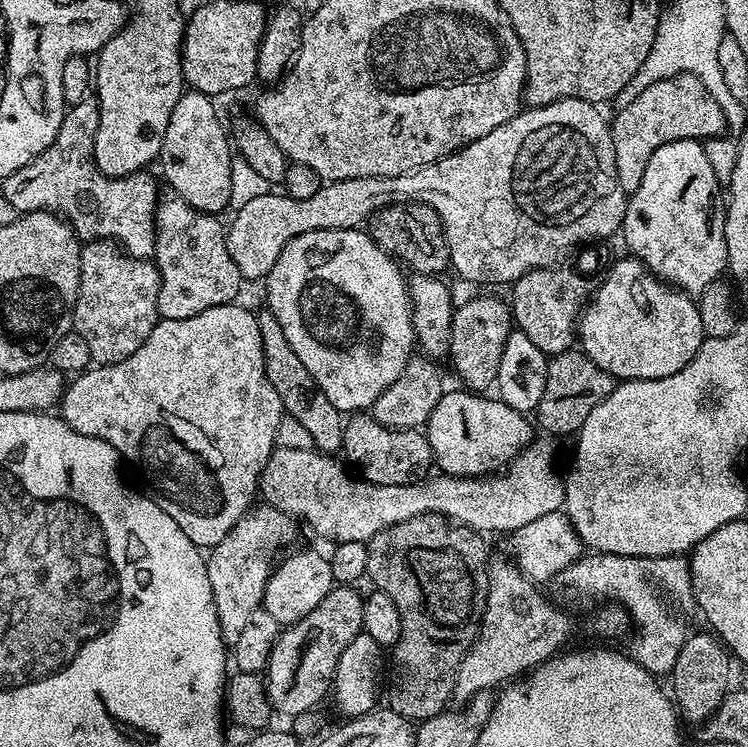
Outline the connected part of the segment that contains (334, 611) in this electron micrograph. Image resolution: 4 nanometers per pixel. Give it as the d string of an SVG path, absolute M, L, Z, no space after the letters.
M336 586L306 618L287 625L281 631L280 637L274 642L274 650L270 650L270 658L266 669L266 691L268 702L273 713L281 712L284 716L300 716L308 712L324 695L329 695L336 678L338 658L342 658L342 650L354 642L354 638L364 631L364 601L363 595L356 593L352 586Z

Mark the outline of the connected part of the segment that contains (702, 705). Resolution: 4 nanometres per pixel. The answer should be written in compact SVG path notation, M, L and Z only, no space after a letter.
M711 633L685 637L682 650L678 652L674 670L670 674L672 698L679 717L696 726L703 725L716 712L727 695L730 685L731 655L723 643Z

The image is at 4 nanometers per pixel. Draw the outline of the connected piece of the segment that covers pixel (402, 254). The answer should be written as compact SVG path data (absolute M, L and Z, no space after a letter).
M395 204L378 210L368 219L366 231L383 252L401 265L409 264L413 273L434 276L443 273L443 268L449 267L444 227L429 204Z

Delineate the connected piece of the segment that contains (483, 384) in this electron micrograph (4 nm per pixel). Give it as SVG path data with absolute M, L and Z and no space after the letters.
M477 294L470 302L459 305L453 311L446 356L452 359L452 368L465 389L480 394L495 385L504 343L513 330L512 309L496 296Z

